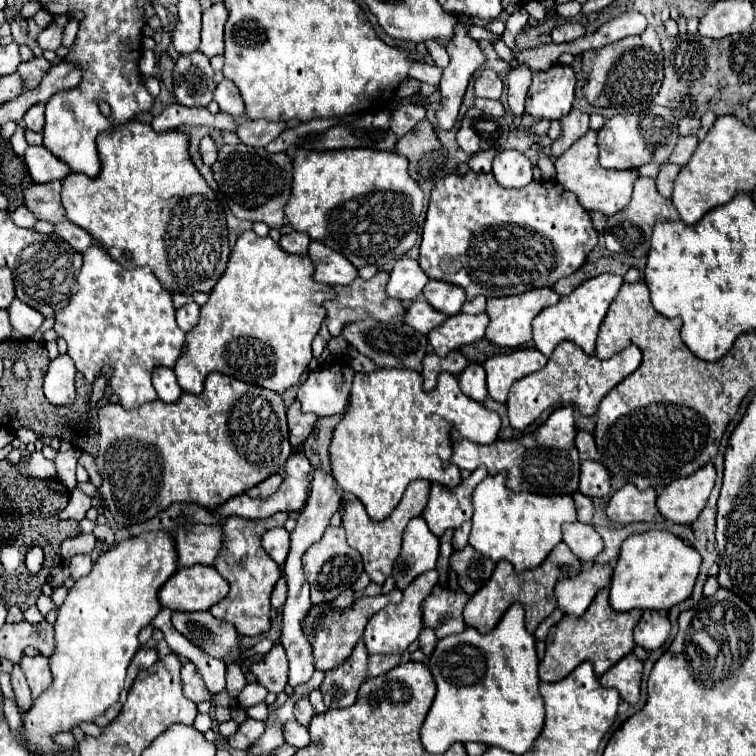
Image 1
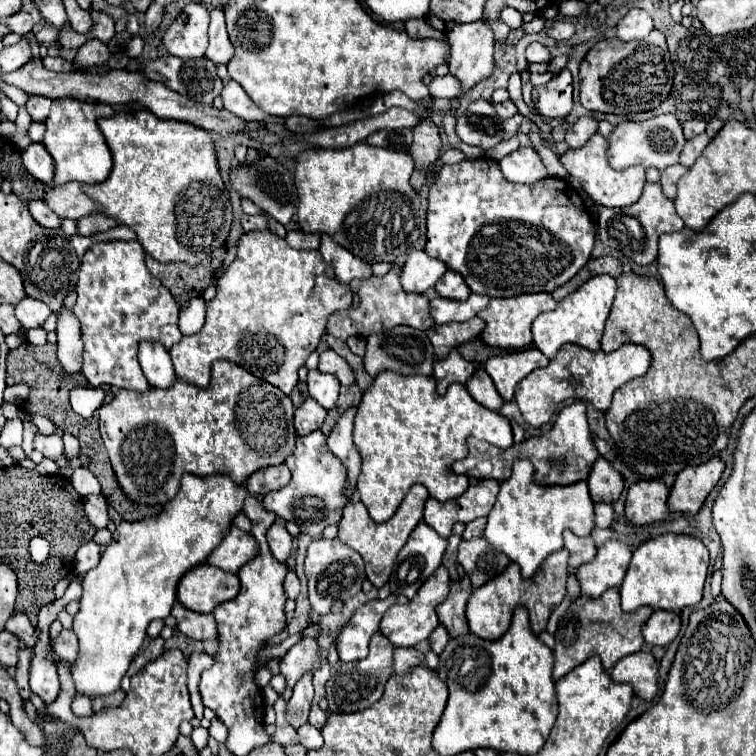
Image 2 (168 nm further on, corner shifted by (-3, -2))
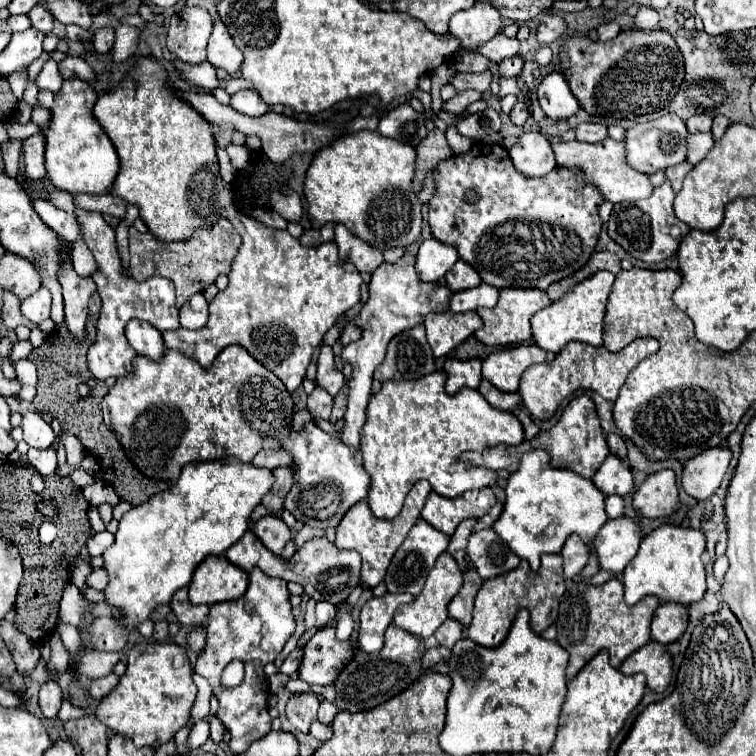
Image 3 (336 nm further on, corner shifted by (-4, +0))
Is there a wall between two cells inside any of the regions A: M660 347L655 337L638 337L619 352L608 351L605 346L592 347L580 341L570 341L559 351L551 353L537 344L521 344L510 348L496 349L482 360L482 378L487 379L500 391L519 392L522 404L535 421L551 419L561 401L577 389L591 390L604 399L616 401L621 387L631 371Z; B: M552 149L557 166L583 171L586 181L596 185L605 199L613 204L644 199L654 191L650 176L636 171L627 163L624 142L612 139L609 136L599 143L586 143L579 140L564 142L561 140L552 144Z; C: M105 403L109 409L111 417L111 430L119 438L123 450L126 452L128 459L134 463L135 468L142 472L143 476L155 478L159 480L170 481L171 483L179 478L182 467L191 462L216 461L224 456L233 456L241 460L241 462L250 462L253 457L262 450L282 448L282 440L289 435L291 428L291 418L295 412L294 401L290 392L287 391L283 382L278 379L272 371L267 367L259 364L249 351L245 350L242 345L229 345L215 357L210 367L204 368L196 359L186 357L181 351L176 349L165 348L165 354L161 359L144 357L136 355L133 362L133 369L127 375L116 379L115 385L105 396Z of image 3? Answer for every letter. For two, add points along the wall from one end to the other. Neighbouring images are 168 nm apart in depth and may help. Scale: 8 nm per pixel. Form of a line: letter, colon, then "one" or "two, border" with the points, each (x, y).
A: two, border (556, 354), (549, 362), (531, 364), (519, 377), (518, 391)
B: one
C: one

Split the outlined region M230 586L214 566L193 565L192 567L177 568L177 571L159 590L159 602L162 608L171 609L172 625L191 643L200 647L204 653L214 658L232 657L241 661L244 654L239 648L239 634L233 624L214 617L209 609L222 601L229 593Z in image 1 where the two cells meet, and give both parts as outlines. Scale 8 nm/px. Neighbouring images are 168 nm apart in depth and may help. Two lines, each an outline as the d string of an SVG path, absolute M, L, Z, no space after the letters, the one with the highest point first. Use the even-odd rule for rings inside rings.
M193 565L177 571L159 590L162 608L172 611L207 611L222 601L230 586L214 566Z
M209 610L199 612L172 611L172 625L191 643L214 658L232 657L241 661L239 634L233 624L214 617Z

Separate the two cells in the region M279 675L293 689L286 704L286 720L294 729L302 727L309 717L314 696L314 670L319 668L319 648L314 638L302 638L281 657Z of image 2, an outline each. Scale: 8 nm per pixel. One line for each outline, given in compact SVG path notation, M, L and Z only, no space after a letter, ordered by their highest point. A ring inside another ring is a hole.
M302 638L281 658L279 675L282 675L287 686L293 689L299 677L302 677L306 670L318 670L319 648L317 641L314 638Z
M306 670L306 673L299 677L293 687L291 699L286 704L286 720L297 730L308 721L315 692L312 675L313 670Z

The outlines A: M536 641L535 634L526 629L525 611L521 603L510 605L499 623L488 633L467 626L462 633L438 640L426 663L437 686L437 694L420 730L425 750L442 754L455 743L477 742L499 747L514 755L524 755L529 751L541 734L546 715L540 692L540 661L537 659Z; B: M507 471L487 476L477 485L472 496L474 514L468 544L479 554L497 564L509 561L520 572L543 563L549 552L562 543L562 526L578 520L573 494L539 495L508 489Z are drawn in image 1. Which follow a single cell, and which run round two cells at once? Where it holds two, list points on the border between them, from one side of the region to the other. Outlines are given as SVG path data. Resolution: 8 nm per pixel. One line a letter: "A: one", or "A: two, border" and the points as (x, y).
A: one
B: one

